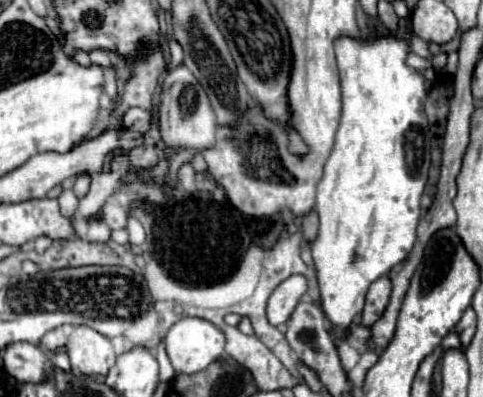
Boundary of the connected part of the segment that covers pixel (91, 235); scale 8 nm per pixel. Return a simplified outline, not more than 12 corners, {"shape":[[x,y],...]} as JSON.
{"shape":[[92,221],[86,239],[104,243],[110,229],[102,221]]}

